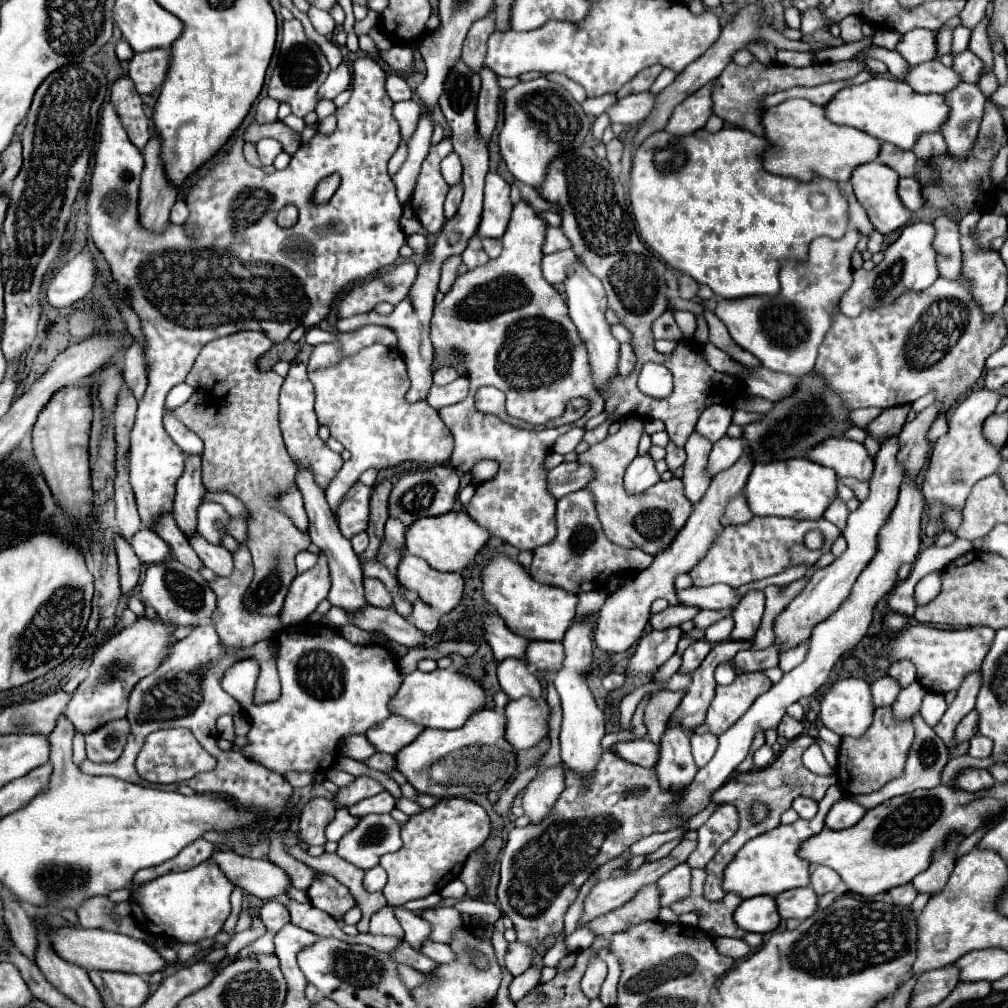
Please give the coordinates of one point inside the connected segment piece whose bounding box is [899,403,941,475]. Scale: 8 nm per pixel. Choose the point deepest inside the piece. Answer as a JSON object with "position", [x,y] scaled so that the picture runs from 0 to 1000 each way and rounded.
{"position":[908,443]}

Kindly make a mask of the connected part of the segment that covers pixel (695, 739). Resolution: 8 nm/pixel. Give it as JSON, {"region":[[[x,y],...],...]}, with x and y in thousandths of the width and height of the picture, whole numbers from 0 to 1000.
{"region":[[[697,727],[686,729],[686,741],[688,741],[688,751],[691,761],[699,761],[703,757],[703,753],[707,751],[709,743],[711,743],[711,729],[707,727]]]}

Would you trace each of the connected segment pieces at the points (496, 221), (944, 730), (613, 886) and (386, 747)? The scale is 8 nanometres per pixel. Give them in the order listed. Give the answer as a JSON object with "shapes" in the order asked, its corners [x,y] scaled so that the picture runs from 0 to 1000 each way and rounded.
{"shapes":[[[[485,172],[481,182],[481,203],[477,211],[477,221],[473,227],[475,235],[497,235],[503,227],[507,215],[507,197],[505,197],[507,184],[495,174]]],[[[965,666],[959,668],[953,682],[949,684],[949,691],[947,695],[941,699],[941,703],[938,705],[936,713],[928,719],[928,727],[939,737],[941,743],[945,743],[945,723],[951,719],[951,715],[967,703],[967,691],[971,688],[973,682],[973,668]]],[[[676,834],[676,836],[674,836],[660,852],[656,852],[656,854],[642,856],[642,858],[636,858],[634,862],[630,862],[630,864],[622,864],[622,866],[604,870],[604,872],[600,872],[600,874],[594,874],[594,876],[584,884],[584,888],[582,888],[580,894],[578,894],[578,908],[576,908],[574,916],[572,916],[572,920],[580,920],[584,914],[588,914],[588,912],[592,912],[592,910],[596,910],[596,908],[600,908],[600,906],[616,900],[616,898],[622,896],[636,880],[650,876],[650,874],[652,874],[658,866],[662,866],[664,862],[668,862],[668,860],[674,858],[674,856],[680,856],[682,850],[684,850],[684,846],[689,842],[689,838],[691,838],[689,834]]],[[[390,709],[382,713],[378,719],[372,719],[370,723],[366,723],[364,733],[374,741],[374,745],[392,749],[400,741],[410,737],[420,723],[422,723],[420,719],[414,719],[402,711]]]]}

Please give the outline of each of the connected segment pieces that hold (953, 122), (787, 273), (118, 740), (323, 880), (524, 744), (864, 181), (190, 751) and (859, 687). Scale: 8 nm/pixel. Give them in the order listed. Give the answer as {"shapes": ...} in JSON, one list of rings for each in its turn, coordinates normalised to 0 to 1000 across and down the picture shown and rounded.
{"shapes":[[[[967,82],[949,84],[949,88],[945,88],[945,92],[939,92],[938,98],[943,106],[941,120],[936,128],[941,154],[947,158],[959,158],[969,138],[975,104],[979,98]]],[[[842,227],[838,235],[826,239],[820,235],[809,237],[803,243],[803,255],[795,259],[777,259],[773,269],[775,289],[767,295],[735,295],[713,297],[709,313],[719,320],[727,338],[747,350],[755,362],[765,368],[795,374],[809,364],[811,346],[824,324],[826,311],[834,293],[844,285],[844,253],[852,235]]],[[[126,711],[108,715],[94,725],[84,729],[86,737],[86,753],[94,757],[104,757],[104,755],[116,755],[116,751],[122,747],[122,741],[128,731],[128,715]]],[[[318,868],[313,872],[307,880],[307,892],[314,902],[326,906],[334,914],[340,914],[340,908],[352,898],[346,882],[328,868]]],[[[527,691],[505,695],[501,701],[503,725],[501,731],[511,743],[527,743],[545,729],[547,705]]],[[[872,160],[852,164],[844,174],[844,182],[846,182],[846,188],[848,188],[848,195],[854,199],[854,203],[858,205],[858,209],[860,209],[864,221],[866,221],[866,225],[872,231],[880,233],[880,231],[896,225],[904,217],[904,209],[894,201],[894,197],[890,193],[892,174],[884,166],[874,164]]],[[[164,723],[150,727],[136,751],[136,767],[148,777],[174,777],[174,773],[184,775],[199,765],[211,763],[211,759],[213,753],[203,743],[199,743],[199,739],[195,739],[188,723]]],[[[840,672],[826,678],[814,693],[813,711],[818,721],[834,731],[854,731],[866,715],[862,678],[850,672]]]]}

